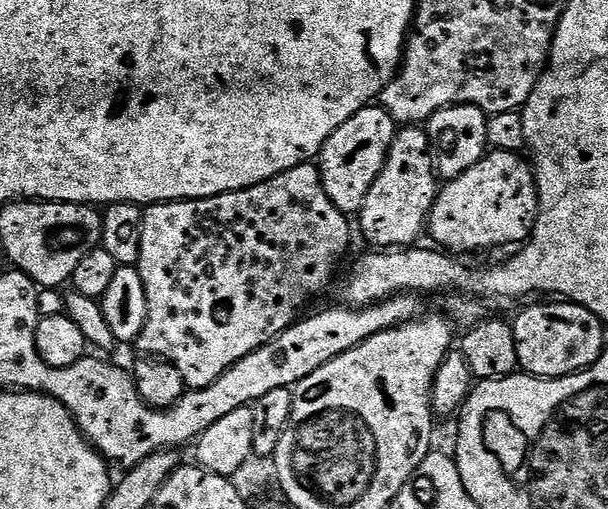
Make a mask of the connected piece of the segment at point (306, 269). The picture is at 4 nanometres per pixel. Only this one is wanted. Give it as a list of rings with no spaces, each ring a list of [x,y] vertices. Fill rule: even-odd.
[[[313,163],[283,171],[250,189],[240,189],[218,197],[202,197],[199,201],[162,201],[160,205],[148,206],[141,214],[139,259],[135,266],[143,279],[143,291],[147,291],[147,323],[143,323],[143,331],[137,337],[135,348],[146,358],[170,361],[179,375],[183,375],[186,390],[211,387],[211,383],[235,367],[239,359],[251,355],[251,351],[259,351],[259,347],[271,343],[280,333],[301,320],[310,308],[309,300],[319,296],[332,283],[333,272],[341,256],[349,249],[349,221],[350,218],[341,213],[335,203],[331,203],[321,182],[321,170]]]

